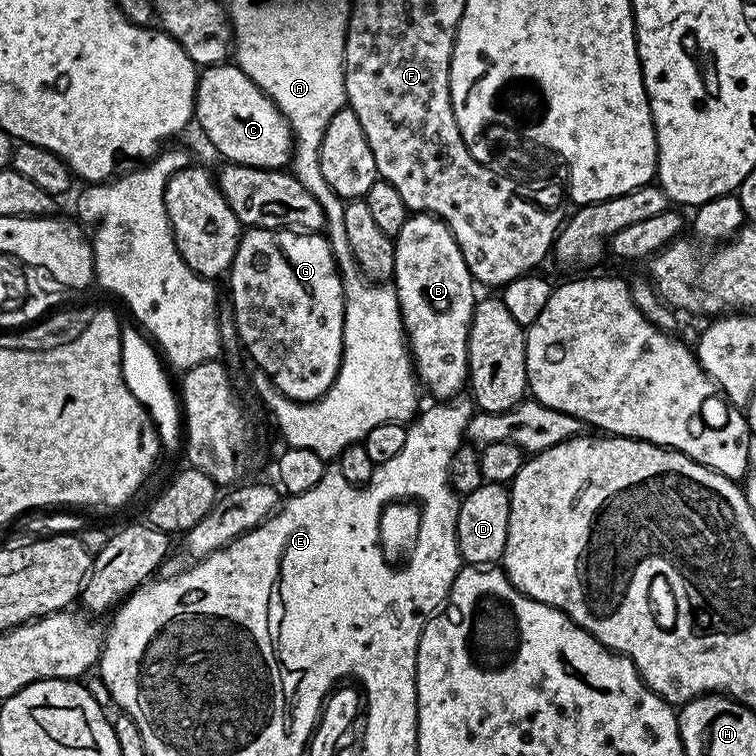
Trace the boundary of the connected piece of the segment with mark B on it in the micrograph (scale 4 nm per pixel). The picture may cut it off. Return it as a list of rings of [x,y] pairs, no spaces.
[[[427,212],[409,215],[406,226],[402,226],[402,230],[394,238],[394,243],[394,287],[400,303],[400,317],[404,319],[404,330],[416,378],[427,395],[429,392],[430,395],[436,396],[432,398],[437,401],[447,402],[461,395],[466,388],[468,331],[472,325],[472,312],[478,303],[478,295],[476,296],[475,292],[477,289],[462,258],[462,250],[458,250],[454,234],[450,234],[450,230],[438,217],[430,216]]]

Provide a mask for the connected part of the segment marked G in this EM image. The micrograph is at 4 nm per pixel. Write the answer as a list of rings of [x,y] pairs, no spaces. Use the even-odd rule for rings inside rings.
[[[265,228],[247,229],[240,237],[240,245],[236,251],[236,257],[230,269],[232,276],[232,301],[230,307],[236,318],[236,333],[240,335],[243,351],[248,351],[250,359],[256,363],[259,371],[265,372],[282,390],[286,398],[296,400],[299,404],[309,404],[330,390],[334,378],[340,369],[340,363],[344,357],[344,287],[336,270],[336,260],[332,256],[332,248],[327,239],[320,234],[294,234],[293,232],[271,232]]]

